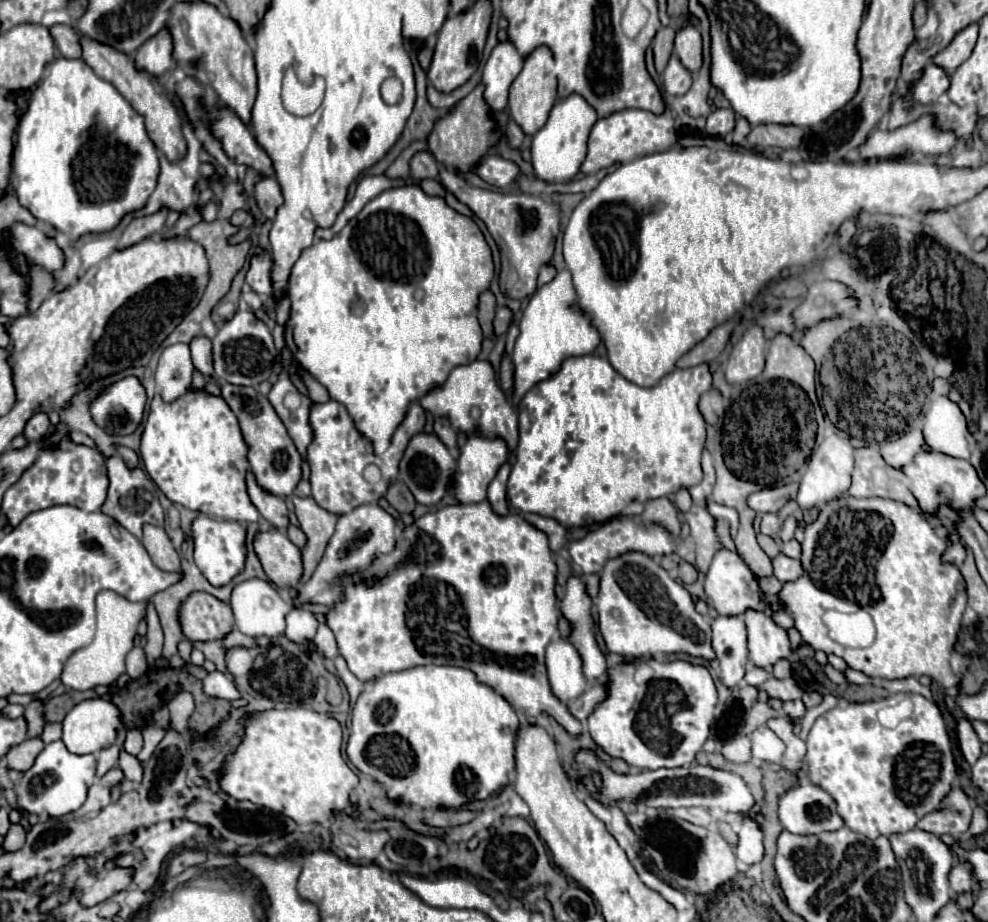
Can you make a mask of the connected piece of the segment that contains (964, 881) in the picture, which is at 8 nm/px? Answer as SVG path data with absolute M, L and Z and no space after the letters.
M958 860L958 864L952 868L950 872L950 888L954 894L962 894L968 892L972 888L972 874L970 874L970 866L964 860Z

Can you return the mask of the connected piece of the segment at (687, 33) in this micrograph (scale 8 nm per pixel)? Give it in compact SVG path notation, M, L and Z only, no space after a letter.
M686 26L676 32L674 50L682 64L696 76L702 66L702 38L694 26Z

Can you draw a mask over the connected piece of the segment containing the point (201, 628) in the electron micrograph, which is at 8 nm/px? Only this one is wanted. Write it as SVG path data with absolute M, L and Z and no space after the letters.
M194 592L194 596L182 604L180 624L190 640L218 640L234 628L234 616L230 604L206 592Z

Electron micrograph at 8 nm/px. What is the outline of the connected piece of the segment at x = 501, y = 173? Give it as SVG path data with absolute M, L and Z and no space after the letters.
M494 154L494 156L486 156L480 160L476 174L496 188L506 188L506 186L514 184L516 176L520 174L520 168L512 160L506 160L502 156Z

